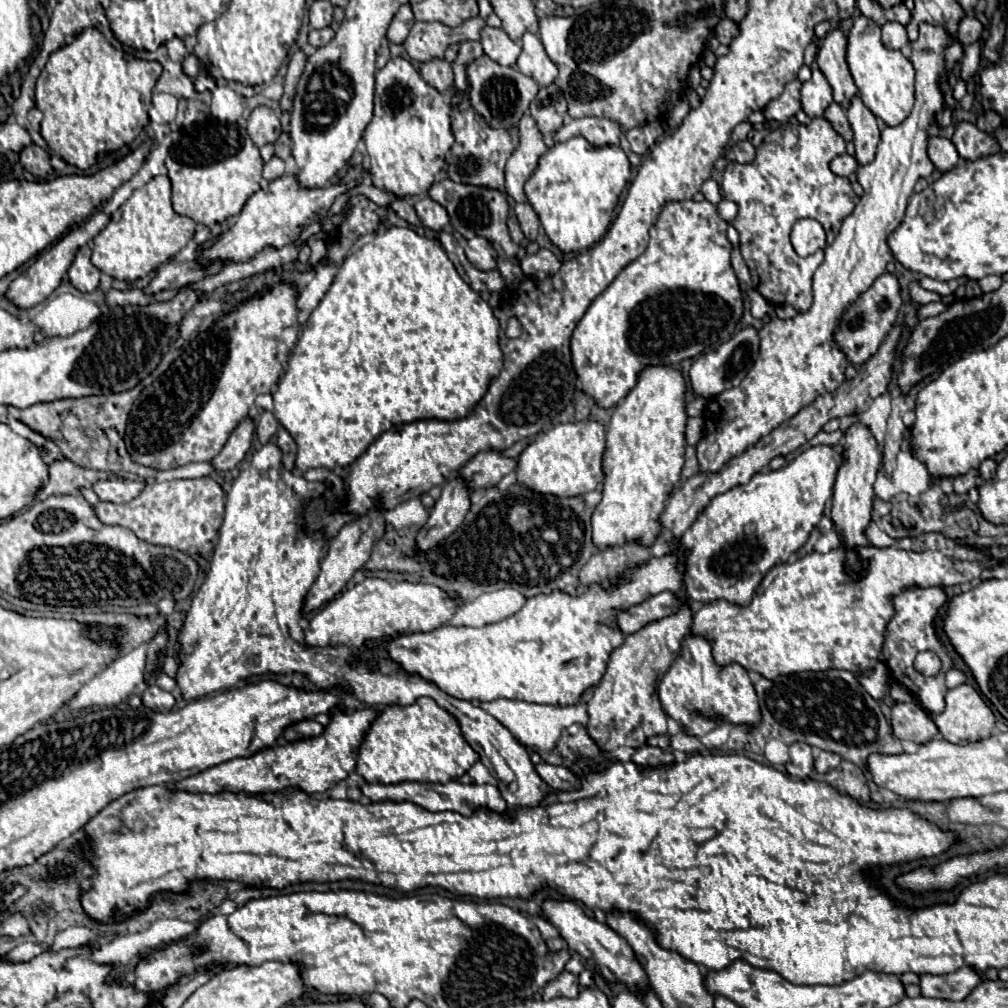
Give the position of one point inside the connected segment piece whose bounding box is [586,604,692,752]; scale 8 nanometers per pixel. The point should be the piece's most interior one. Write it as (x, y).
(625, 710)

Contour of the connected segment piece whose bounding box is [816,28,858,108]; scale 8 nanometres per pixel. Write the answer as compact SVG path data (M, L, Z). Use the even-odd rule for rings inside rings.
M832 28L818 48L816 62L826 76L828 84L834 90L834 100L848 108L848 100L858 94L858 88L852 80L848 62L846 62L846 48L848 48L848 34L840 28Z

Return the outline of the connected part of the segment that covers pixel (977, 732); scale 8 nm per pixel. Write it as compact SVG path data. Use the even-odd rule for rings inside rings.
M962 684L954 690L950 690L946 696L946 710L940 716L932 716L930 712L928 712L928 716L936 722L940 734L952 744L966 744L966 742L978 742L978 740L990 738L996 728L996 716L992 712L992 708L986 704L982 694L970 684Z

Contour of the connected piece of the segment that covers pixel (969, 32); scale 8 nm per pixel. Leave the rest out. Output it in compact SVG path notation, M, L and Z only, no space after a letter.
M964 16L964 20L960 22L960 30L958 30L958 40L962 46L970 46L974 42L980 40L982 36L982 24L974 18L974 16Z

